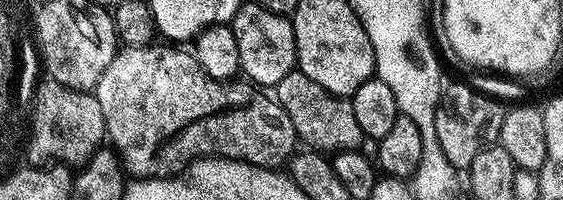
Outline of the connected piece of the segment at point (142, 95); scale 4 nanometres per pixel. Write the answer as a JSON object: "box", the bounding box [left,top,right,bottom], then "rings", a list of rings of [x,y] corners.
{"box":[94,45,298,179],"rings":[[[164,45],[168,47],[156,46],[125,46],[123,49],[117,50],[116,56],[110,61],[110,65],[106,65],[106,73],[102,73],[98,85],[94,89],[96,100],[101,107],[101,115],[104,118],[107,142],[114,148],[125,172],[129,176],[136,179],[167,179],[169,177],[176,177],[187,168],[189,163],[195,163],[197,159],[205,157],[240,159],[243,163],[273,169],[283,168],[291,160],[298,147],[296,130],[294,125],[290,125],[290,117],[286,117],[286,113],[280,108],[280,104],[276,102],[271,94],[265,93],[259,86],[253,85],[248,81],[236,83],[237,81],[225,81],[210,77],[204,72],[202,65],[198,65],[196,56],[191,50],[179,51],[176,48],[179,46],[176,45]]]}

